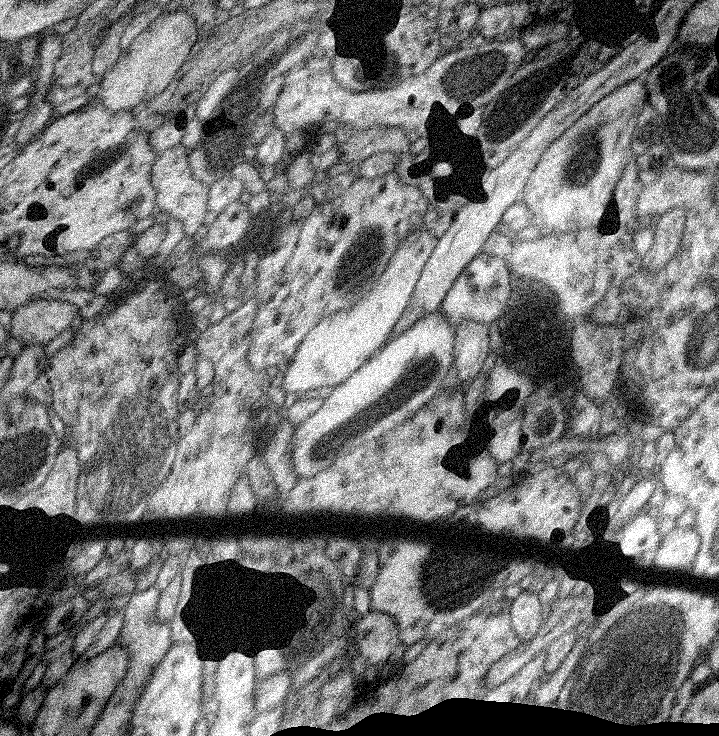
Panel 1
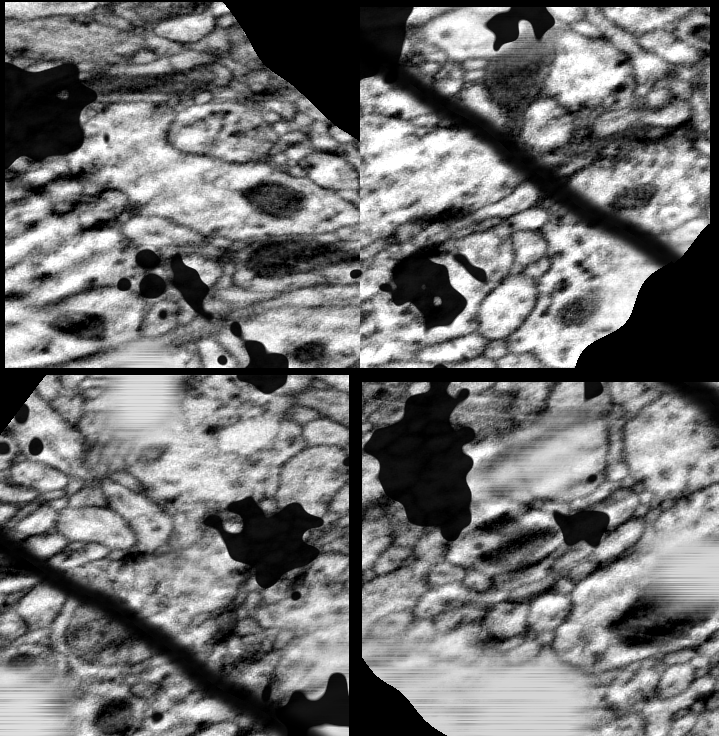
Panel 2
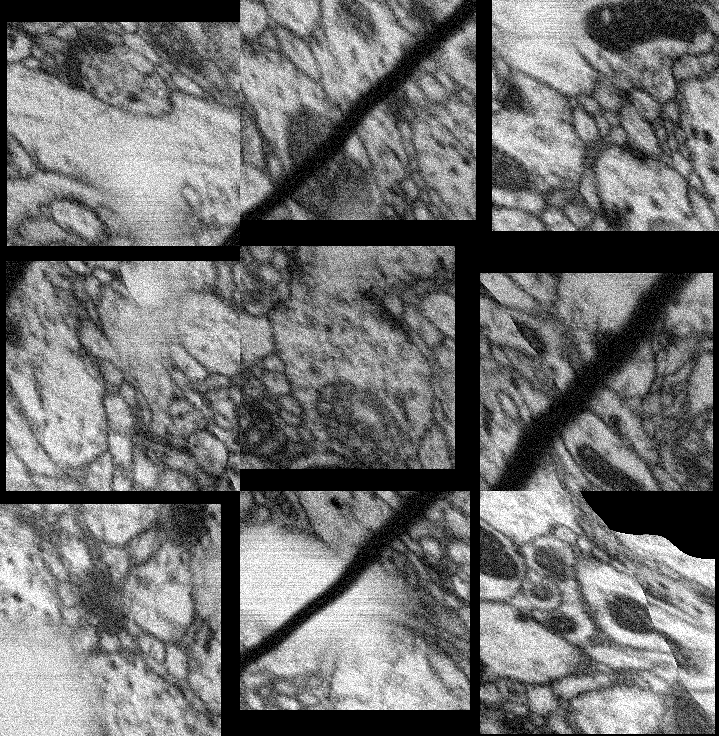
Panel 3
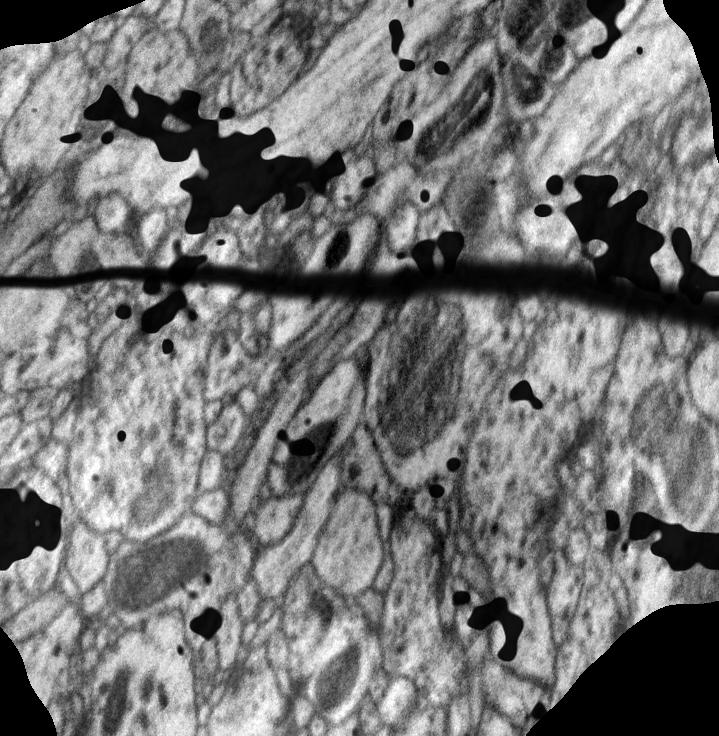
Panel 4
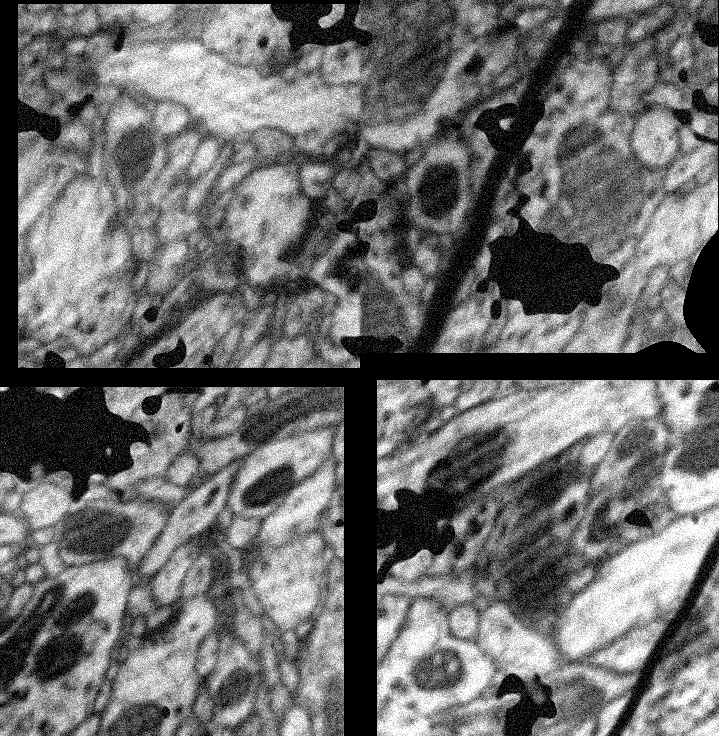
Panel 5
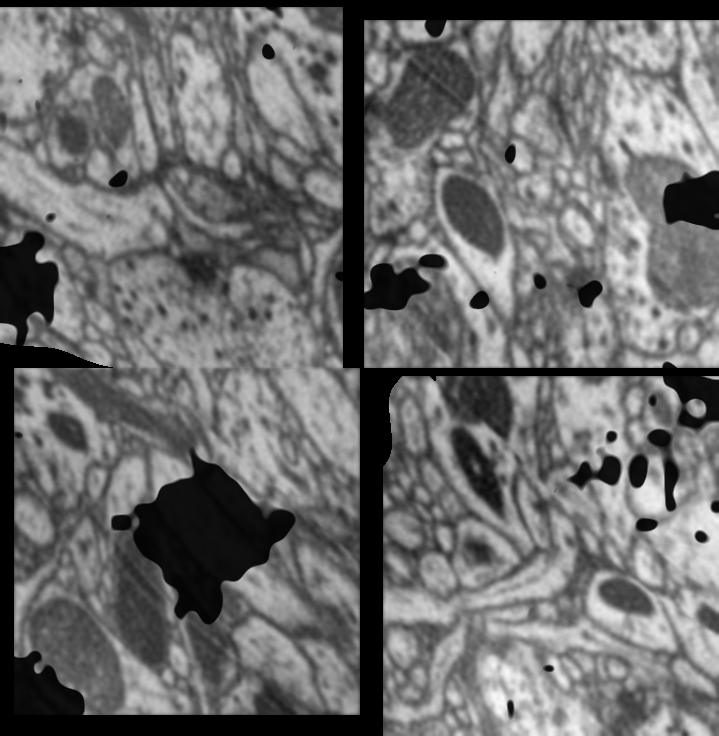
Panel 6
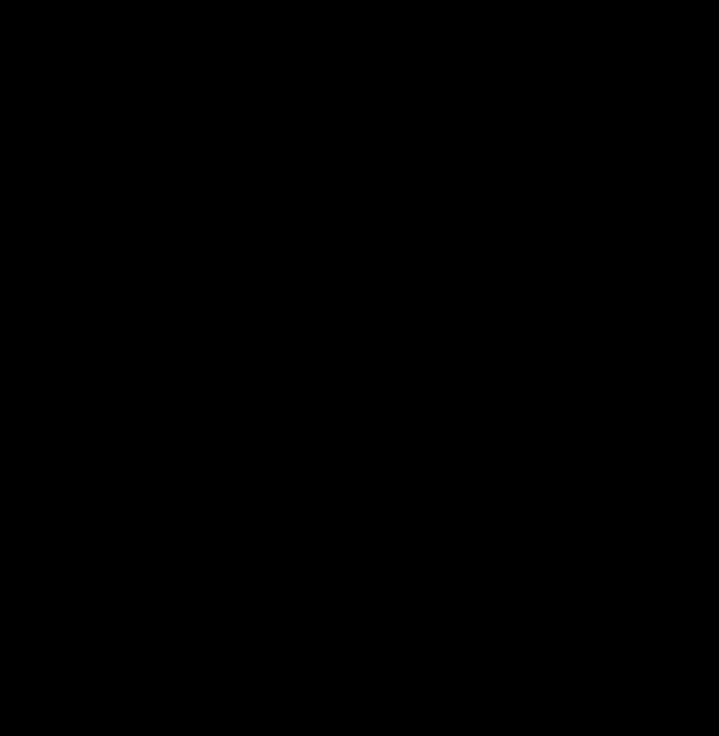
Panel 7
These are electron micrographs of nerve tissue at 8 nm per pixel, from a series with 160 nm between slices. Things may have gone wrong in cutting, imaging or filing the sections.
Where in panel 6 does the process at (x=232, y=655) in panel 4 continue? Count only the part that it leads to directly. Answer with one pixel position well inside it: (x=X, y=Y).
(x=548, y=573)

